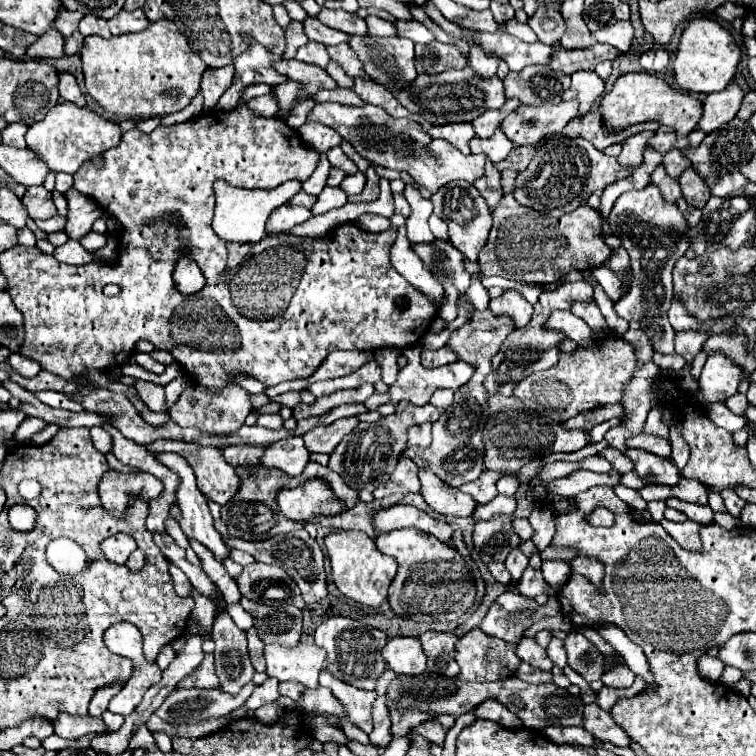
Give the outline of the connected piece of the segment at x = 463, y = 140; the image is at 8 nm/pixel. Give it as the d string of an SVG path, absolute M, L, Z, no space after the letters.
M464 122L464 124L444 124L444 126L432 126L428 130L428 134L432 138L444 138L450 144L454 144L462 154L470 154L468 148L468 140L474 136L472 124Z

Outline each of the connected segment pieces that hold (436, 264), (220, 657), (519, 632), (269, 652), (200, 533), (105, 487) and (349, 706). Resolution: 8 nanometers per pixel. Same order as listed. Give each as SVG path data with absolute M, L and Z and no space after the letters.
M436 238L432 244L412 244L412 250L436 280L452 280L458 292L466 292L472 276L464 268L464 254L450 240Z
M222 610L212 624L212 640L216 644L214 658L222 690L228 694L238 694L256 672L250 664L246 632L234 624L226 610Z
M506 590L496 598L496 602L490 606L484 620L478 624L482 632L488 636L498 636L504 642L518 644L524 636L524 632L538 622L544 616L556 616L560 612L560 602L554 596L554 604L540 606L534 598L526 598L514 590Z
M282 644L264 646L266 674L284 682L294 680L306 688L318 686L318 672L324 668L326 650L316 644L298 644L294 648Z
M158 454L158 460L162 460L162 464L178 472L182 480L178 488L178 506L182 512L182 518L178 522L182 532L188 540L204 544L216 556L216 560L224 564L224 560L230 556L230 550L226 548L222 536L212 524L206 496L196 488L196 478L190 464L186 464L186 460L182 460L182 456L178 454Z
M110 470L102 476L98 484L100 502L106 514L114 518L126 518L134 498L144 500L146 504L162 494L164 484L146 472L118 472Z
M328 670L320 672L320 686L330 688L332 694L338 698L338 702L346 708L346 714L348 714L350 722L356 728L370 734L370 726L372 726L370 710L372 710L372 702L376 700L376 692L358 690L350 684L344 684L336 676L332 676Z

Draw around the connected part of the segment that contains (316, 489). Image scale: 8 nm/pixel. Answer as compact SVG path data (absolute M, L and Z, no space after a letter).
M322 478L306 480L296 488L282 488L276 502L286 518L298 522L312 522L316 516L334 516L344 510L344 504Z

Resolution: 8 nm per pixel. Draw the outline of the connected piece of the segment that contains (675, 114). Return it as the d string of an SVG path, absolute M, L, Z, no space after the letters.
M632 72L624 74L614 82L612 92L602 98L600 104L602 124L608 132L620 132L634 124L642 122L658 122L660 126L670 126L676 130L678 138L686 138L698 124L702 116L702 102L692 98L686 92L670 88L664 80L646 74L646 72Z

